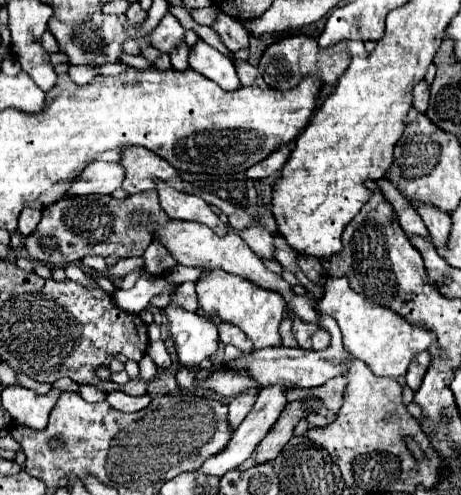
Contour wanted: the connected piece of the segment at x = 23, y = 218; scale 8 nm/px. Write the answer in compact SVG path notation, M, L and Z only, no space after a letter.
M23 209L21 215L19 215L19 227L17 229L25 237L37 227L39 221L41 221L41 211L39 209Z

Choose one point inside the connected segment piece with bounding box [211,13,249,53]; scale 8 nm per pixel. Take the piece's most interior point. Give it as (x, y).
(234, 36)

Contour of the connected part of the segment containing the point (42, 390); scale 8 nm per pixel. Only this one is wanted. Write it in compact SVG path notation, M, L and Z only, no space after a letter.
M19 373L19 381L21 381L25 387L33 389L35 393L39 393L39 395L45 395L45 393L49 393L49 391L51 391L51 385L49 385L49 383L35 383L35 381L27 379L27 377L25 377L25 375L21 375L21 373Z

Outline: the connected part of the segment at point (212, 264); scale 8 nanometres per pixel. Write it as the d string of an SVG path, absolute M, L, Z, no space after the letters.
M169 221L165 227L157 229L155 237L171 251L171 255L177 259L177 263L181 265L189 265L189 267L199 267L199 269L221 269L221 271L229 271L233 275L239 275L239 277L245 277L253 283L257 283L259 287L265 287L269 291L277 291L283 295L287 307L289 307L289 313L305 323L315 323L319 325L321 321L321 315L315 311L315 305L313 301L307 297L307 295L295 295L291 285L277 273L269 271L265 267L265 263L261 261L261 257L257 257L249 245L235 233L227 233L223 237L215 235L213 229L201 225L201 223L189 223L189 221Z

